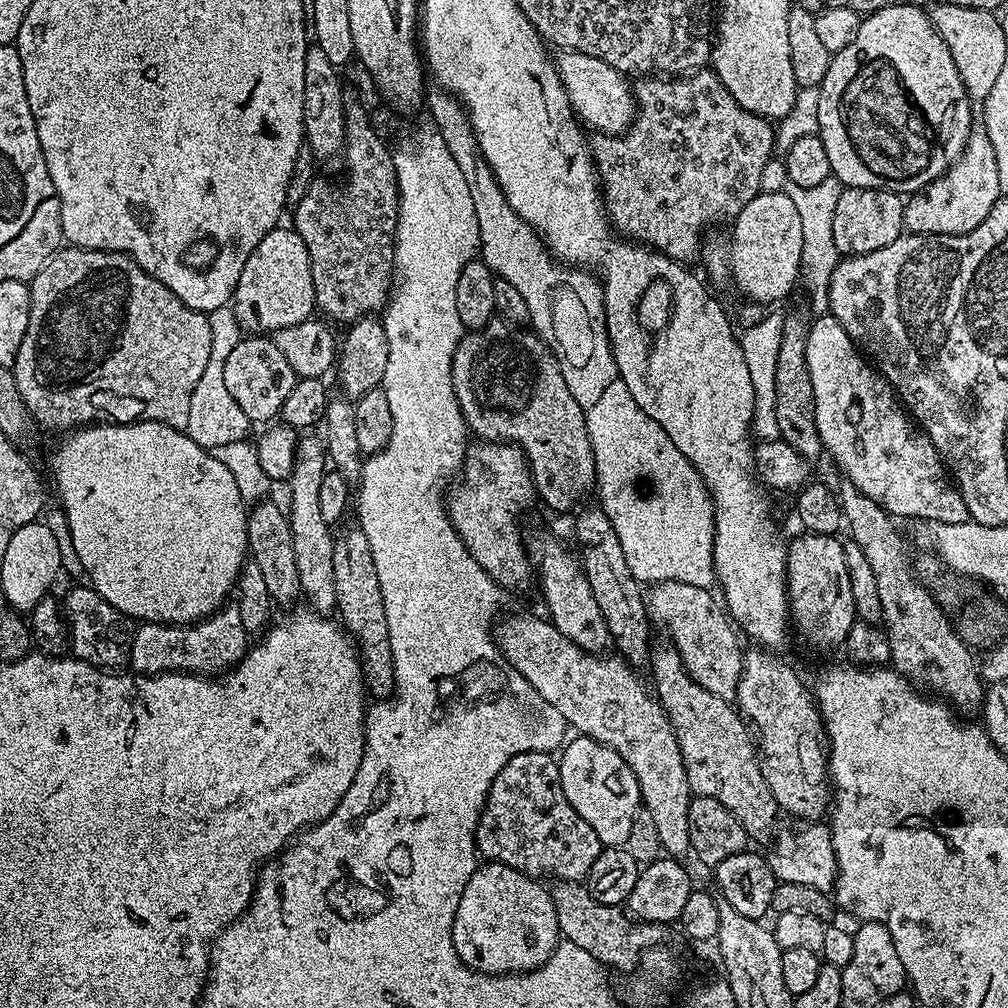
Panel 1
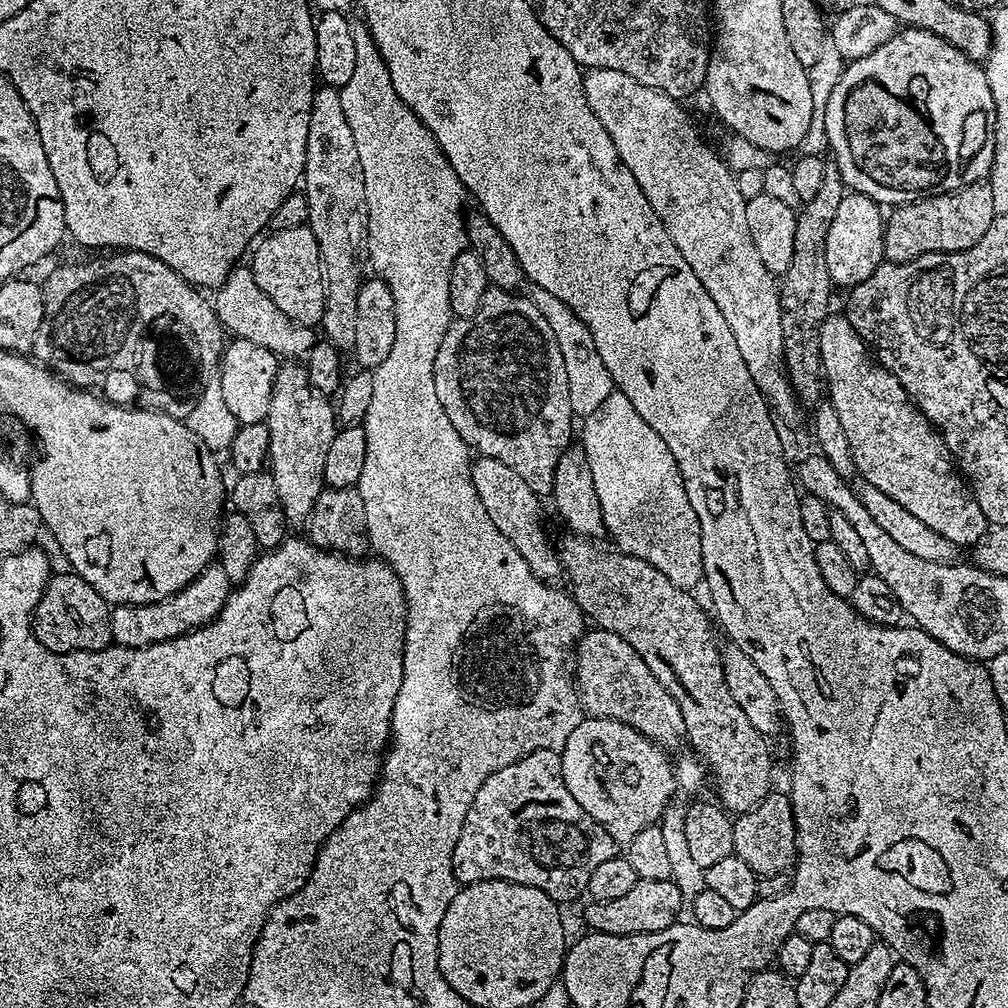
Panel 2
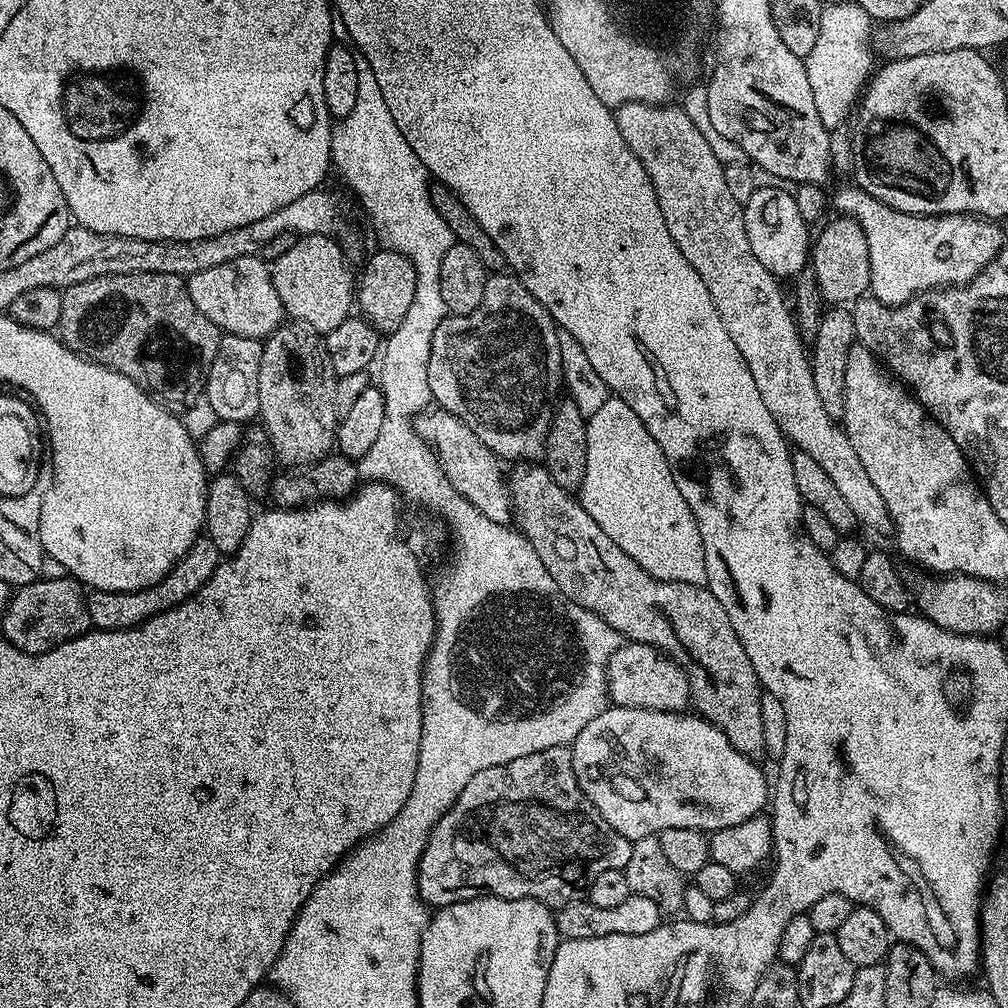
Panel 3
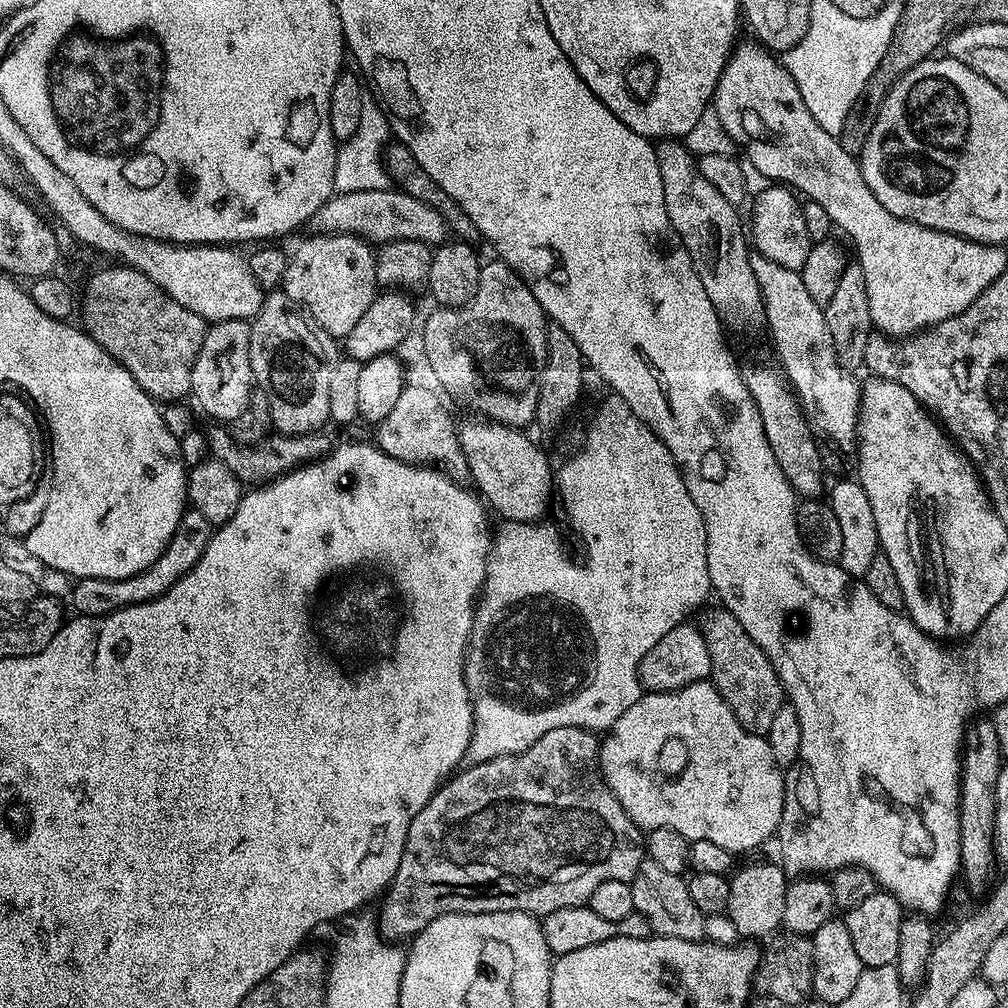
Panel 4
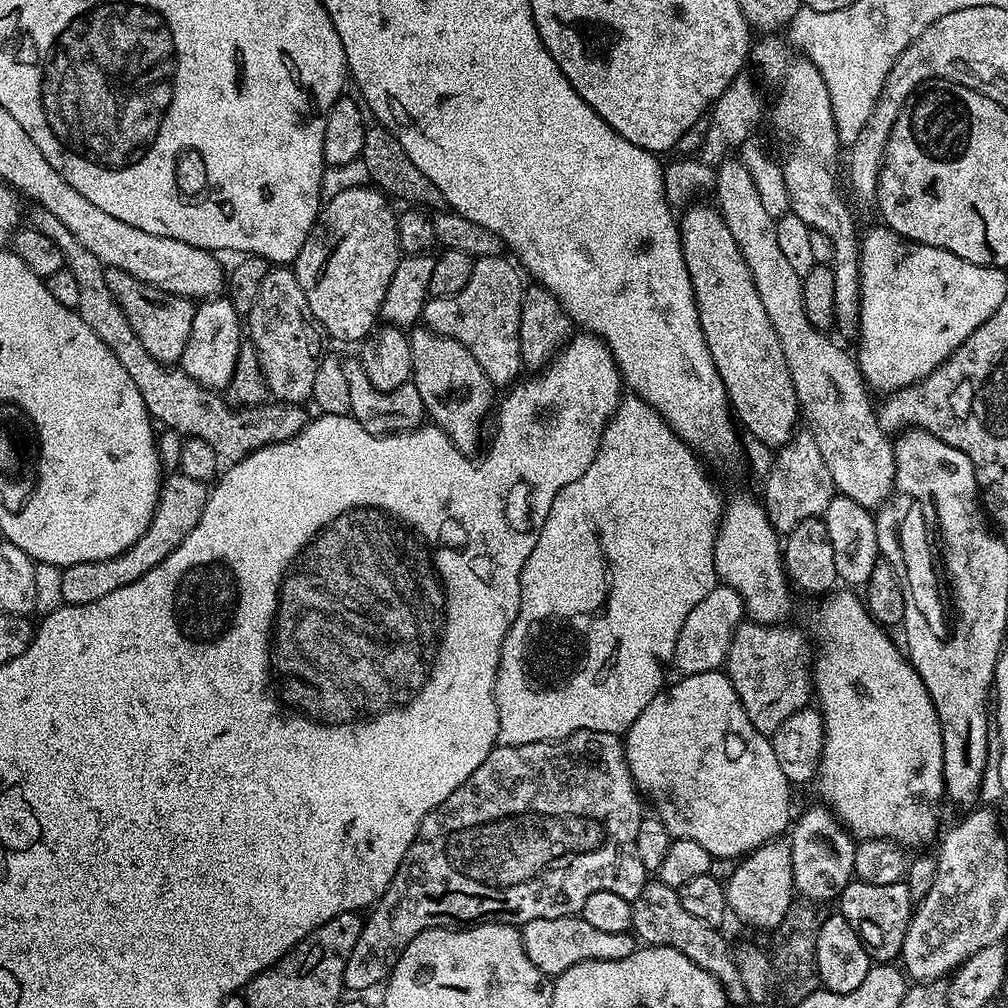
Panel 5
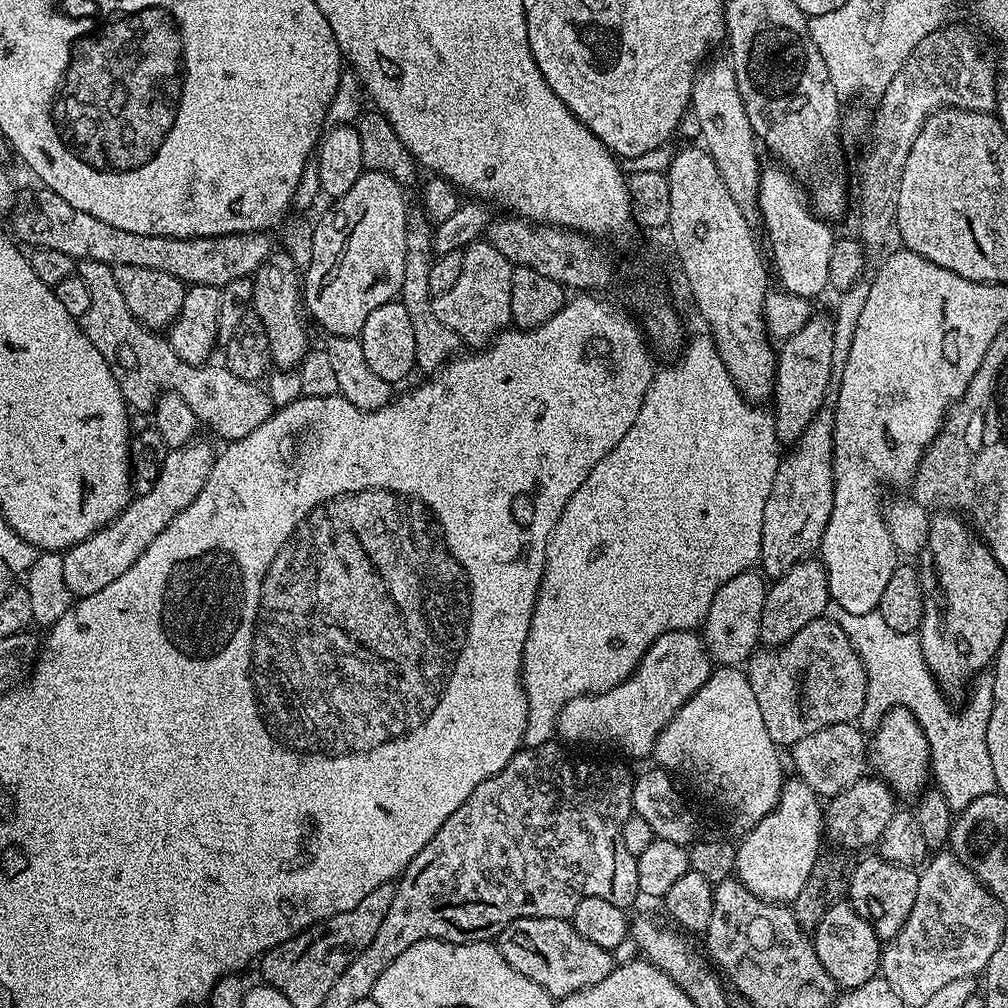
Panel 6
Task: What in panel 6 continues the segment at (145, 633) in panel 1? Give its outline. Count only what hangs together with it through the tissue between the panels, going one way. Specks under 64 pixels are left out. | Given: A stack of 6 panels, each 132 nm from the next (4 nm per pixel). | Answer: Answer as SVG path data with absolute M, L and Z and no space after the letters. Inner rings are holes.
M197 438L181 448L171 449L161 460L160 473L148 494L137 495L109 524L63 553L63 577L73 597L98 594L98 590L122 578L122 574L142 558L142 550L146 550L146 546L150 546L150 542L154 542L154 538L158 538L158 534L162 534L162 530L166 530L166 526L174 522L198 494L202 494L202 486L206 486L206 478L210 478L210 470L217 458L217 453L202 440Z

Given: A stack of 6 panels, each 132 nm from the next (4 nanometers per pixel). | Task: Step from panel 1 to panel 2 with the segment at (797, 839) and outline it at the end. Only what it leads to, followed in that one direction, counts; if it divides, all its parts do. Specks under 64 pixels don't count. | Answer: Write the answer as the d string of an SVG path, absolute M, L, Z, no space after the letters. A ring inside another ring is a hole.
M773 790L768 793L758 806L754 806L749 812L739 813L733 819L732 829L734 830L734 846L732 851L750 870L754 870L757 877L770 876L779 872L787 873L796 863L796 819L792 813L792 802L783 791Z

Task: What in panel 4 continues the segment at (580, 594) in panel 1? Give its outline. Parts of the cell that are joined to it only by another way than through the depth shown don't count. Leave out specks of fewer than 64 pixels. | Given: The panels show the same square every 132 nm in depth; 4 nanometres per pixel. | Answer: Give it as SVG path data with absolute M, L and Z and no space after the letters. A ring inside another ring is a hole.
M409 383L402 390L398 402L386 418L375 425L374 443L386 454L408 464L439 466L453 480L464 482L469 479L468 463L462 454L457 421L452 421L450 413L444 409L444 404L428 388L420 384Z

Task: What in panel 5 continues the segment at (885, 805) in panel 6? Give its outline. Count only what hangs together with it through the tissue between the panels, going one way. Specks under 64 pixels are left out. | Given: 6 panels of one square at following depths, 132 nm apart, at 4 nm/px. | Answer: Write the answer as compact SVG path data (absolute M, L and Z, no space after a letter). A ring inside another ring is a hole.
M819 807L806 809L800 817L797 815L790 828L794 889L809 902L835 901L854 879L854 854L857 841L837 820L831 808Z

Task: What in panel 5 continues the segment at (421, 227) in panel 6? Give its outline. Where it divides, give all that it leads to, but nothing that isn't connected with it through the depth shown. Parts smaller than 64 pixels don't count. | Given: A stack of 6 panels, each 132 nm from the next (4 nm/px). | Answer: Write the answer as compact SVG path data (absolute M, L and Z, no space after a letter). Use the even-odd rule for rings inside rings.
M413 327L408 341L412 355L410 383L416 387L418 394L422 394L427 419L441 428L452 439L454 446L458 446L460 452L475 453L476 435L479 434L484 419L487 416L489 419L494 408L494 385L490 378L486 378L482 366L478 366L474 354L470 354L470 350L462 346L462 342L439 336L430 327Z

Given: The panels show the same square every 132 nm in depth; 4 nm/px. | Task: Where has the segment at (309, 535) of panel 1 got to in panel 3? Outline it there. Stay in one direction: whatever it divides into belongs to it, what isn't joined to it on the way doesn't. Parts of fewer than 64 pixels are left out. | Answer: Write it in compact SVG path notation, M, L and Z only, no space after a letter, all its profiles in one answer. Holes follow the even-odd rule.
M285 322L263 341L262 362L258 366L259 419L268 431L277 461L284 466L303 466L329 455L336 443L338 417L334 406L337 377L332 370L323 339L304 324Z

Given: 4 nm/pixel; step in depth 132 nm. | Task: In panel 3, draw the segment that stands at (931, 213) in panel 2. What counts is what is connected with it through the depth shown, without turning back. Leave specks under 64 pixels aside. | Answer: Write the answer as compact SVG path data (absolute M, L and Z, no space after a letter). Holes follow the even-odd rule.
M859 186L840 188L834 192L834 208L841 216L848 216L862 226L862 234L866 234L866 246L870 249L870 274L872 275L871 295L883 304L905 304L911 296L927 292L934 288L959 286L973 280L977 274L990 263L1002 250L1006 236L999 223L985 220L982 216L968 216L965 212L942 214L941 216L919 216L902 210L894 210L894 206L886 206L878 198L866 194Z

